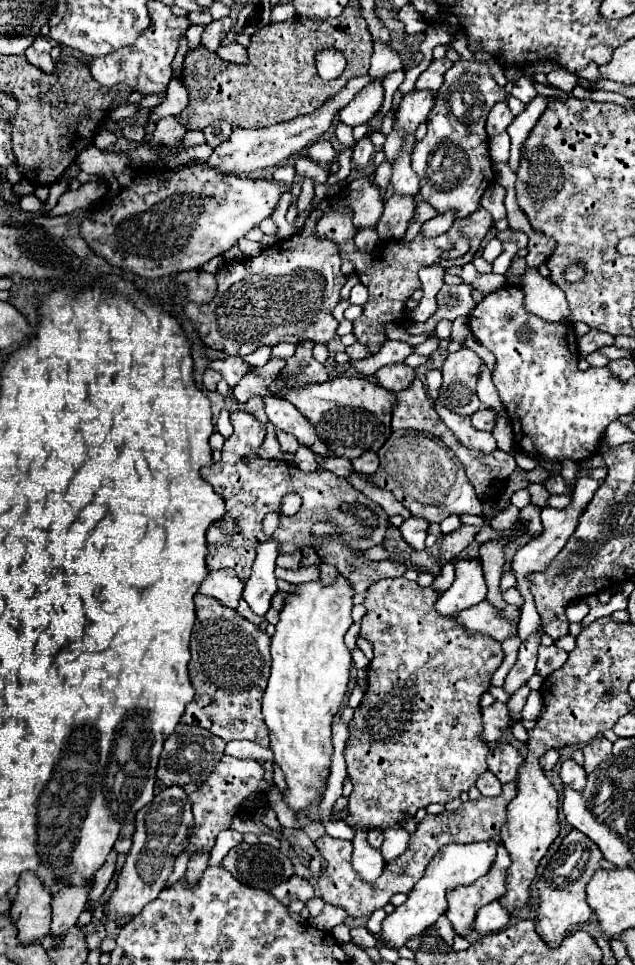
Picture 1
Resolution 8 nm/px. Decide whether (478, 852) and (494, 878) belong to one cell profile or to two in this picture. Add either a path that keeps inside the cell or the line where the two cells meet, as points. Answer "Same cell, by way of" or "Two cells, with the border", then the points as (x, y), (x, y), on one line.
Two cells, with the border (445, 914), (448, 909), (447, 891), (456, 886), (470, 885), (486, 874), (489, 867), (492, 867), (493, 859), (496, 857), (498, 840)

